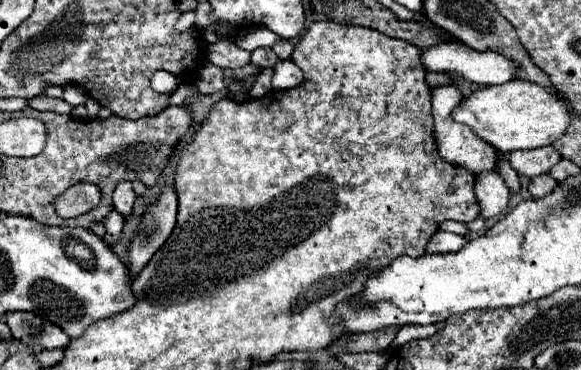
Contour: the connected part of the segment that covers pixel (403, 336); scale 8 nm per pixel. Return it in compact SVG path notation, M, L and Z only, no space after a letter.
M403 326L403 328L397 332L397 338L393 340L393 348L399 348L399 346L403 346L405 342L415 340L415 338L433 336L435 332L437 332L435 326Z

